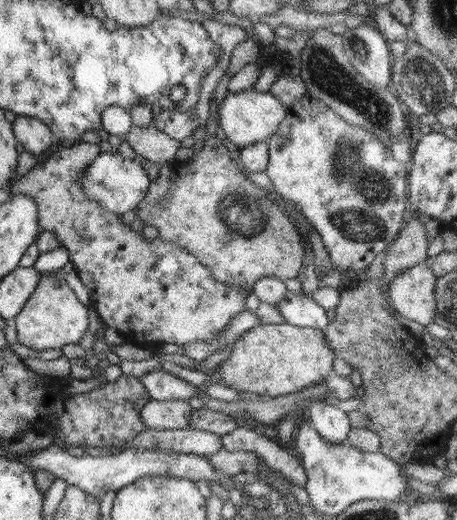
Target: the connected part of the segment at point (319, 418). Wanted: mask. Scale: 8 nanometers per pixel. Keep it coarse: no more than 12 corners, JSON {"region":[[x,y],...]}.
{"region":[[310,405],[308,421],[324,441],[338,445],[352,427],[342,409]]}

